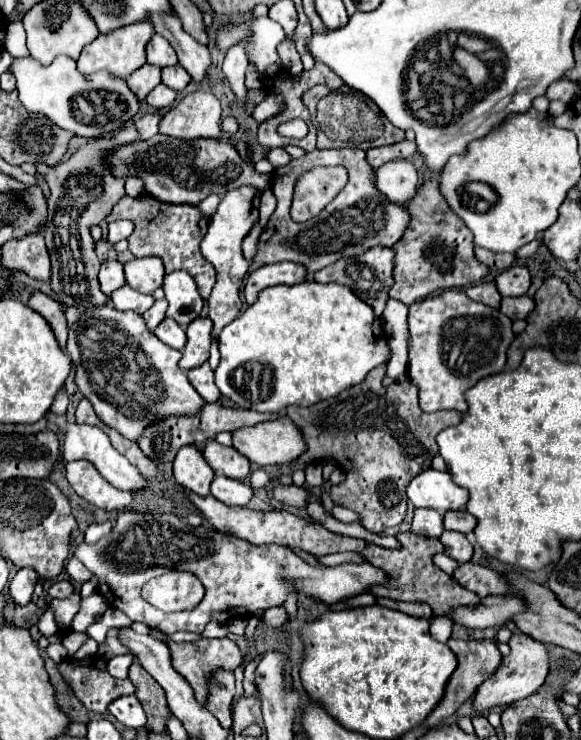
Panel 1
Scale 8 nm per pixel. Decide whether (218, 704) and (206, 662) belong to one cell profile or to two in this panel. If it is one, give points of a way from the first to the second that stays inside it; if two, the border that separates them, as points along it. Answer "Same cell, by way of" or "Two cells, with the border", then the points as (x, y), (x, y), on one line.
Two cells, with the border (206, 706), (209, 698), (208, 682), (211, 681), (211, 677), (215, 673), (217, 673), (218, 670), (221, 669), (233, 671)

